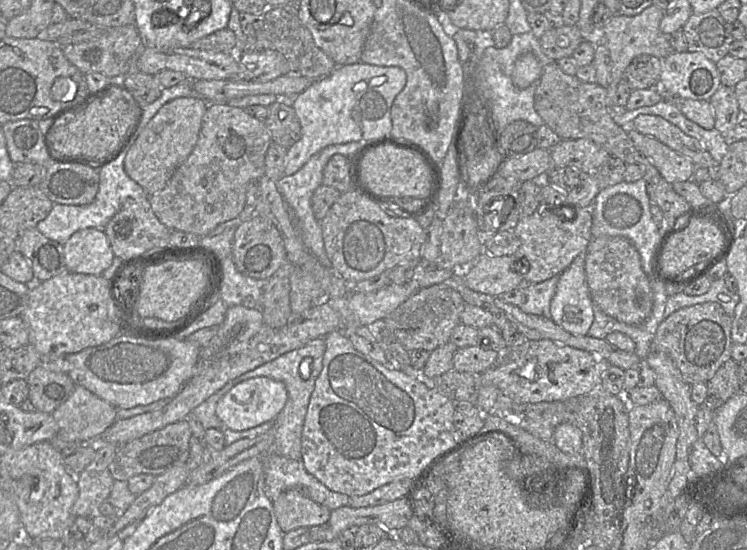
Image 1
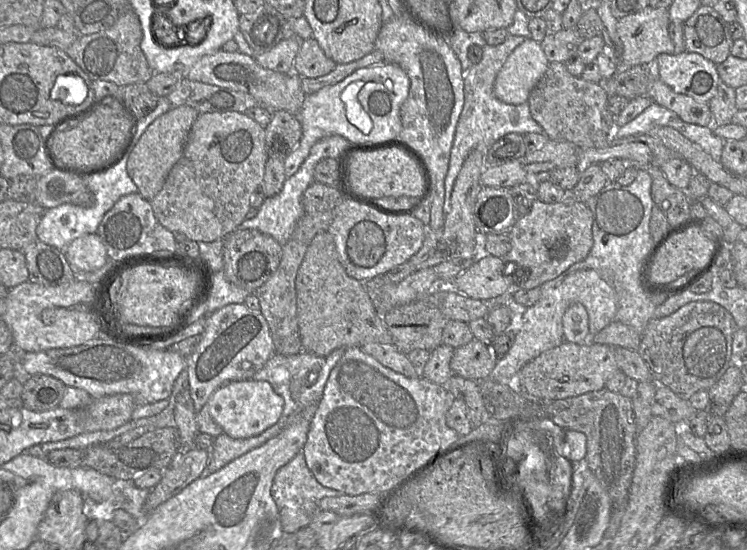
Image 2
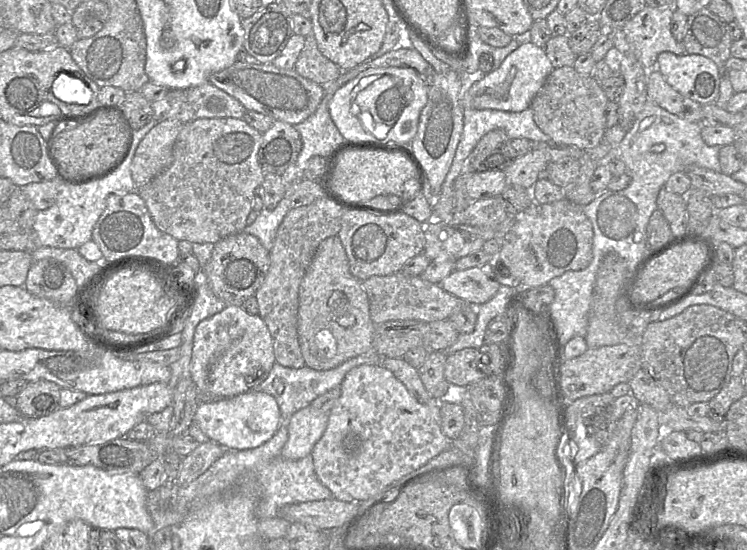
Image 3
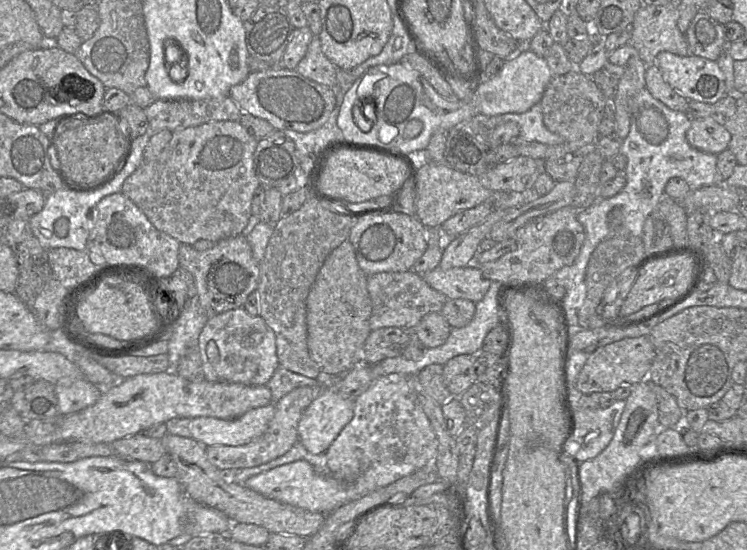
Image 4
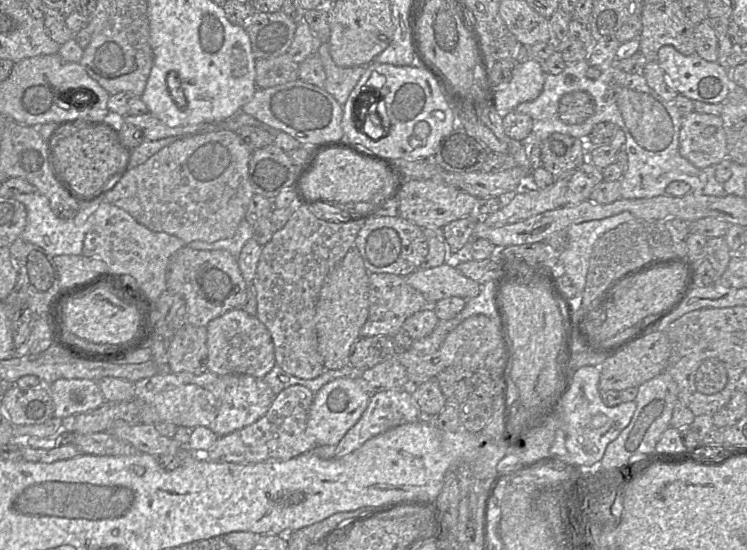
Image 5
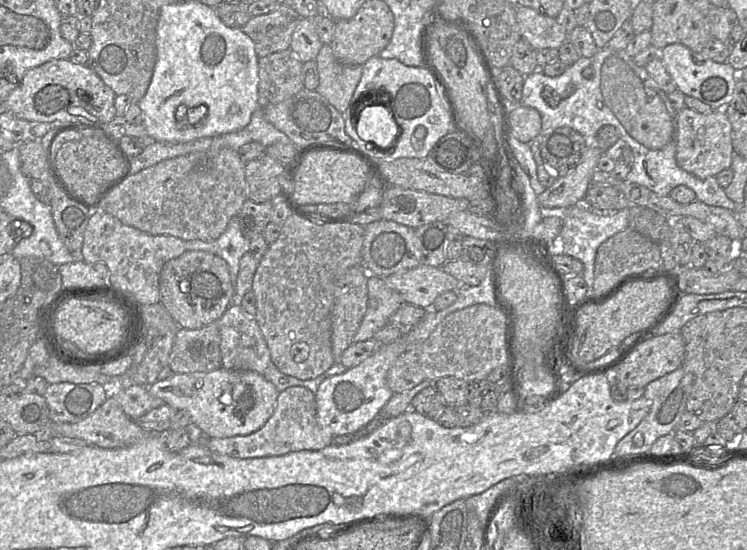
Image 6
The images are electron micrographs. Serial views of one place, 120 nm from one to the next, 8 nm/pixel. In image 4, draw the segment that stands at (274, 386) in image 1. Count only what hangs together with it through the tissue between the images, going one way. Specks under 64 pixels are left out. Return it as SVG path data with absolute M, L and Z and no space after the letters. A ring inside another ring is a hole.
M271 402L266 406L251 409L234 419L192 418L189 423L190 437L205 447L243 445L266 431L274 413L275 404Z

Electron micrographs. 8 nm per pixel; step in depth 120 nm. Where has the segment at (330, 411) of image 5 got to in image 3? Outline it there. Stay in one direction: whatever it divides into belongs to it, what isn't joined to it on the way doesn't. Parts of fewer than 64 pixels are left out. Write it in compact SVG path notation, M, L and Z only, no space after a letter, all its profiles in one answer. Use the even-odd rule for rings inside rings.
M310 405L297 411L288 425L288 439L281 450L287 460L304 458L322 437L327 427L329 412L321 412Z

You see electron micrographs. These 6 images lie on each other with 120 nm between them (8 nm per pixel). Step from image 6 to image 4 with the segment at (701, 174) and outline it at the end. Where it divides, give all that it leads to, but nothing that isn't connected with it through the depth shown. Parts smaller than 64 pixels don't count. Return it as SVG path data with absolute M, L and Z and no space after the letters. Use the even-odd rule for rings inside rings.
M707 117L691 120L686 139L693 148L718 155L720 152L728 149L731 134L725 128L721 119Z

